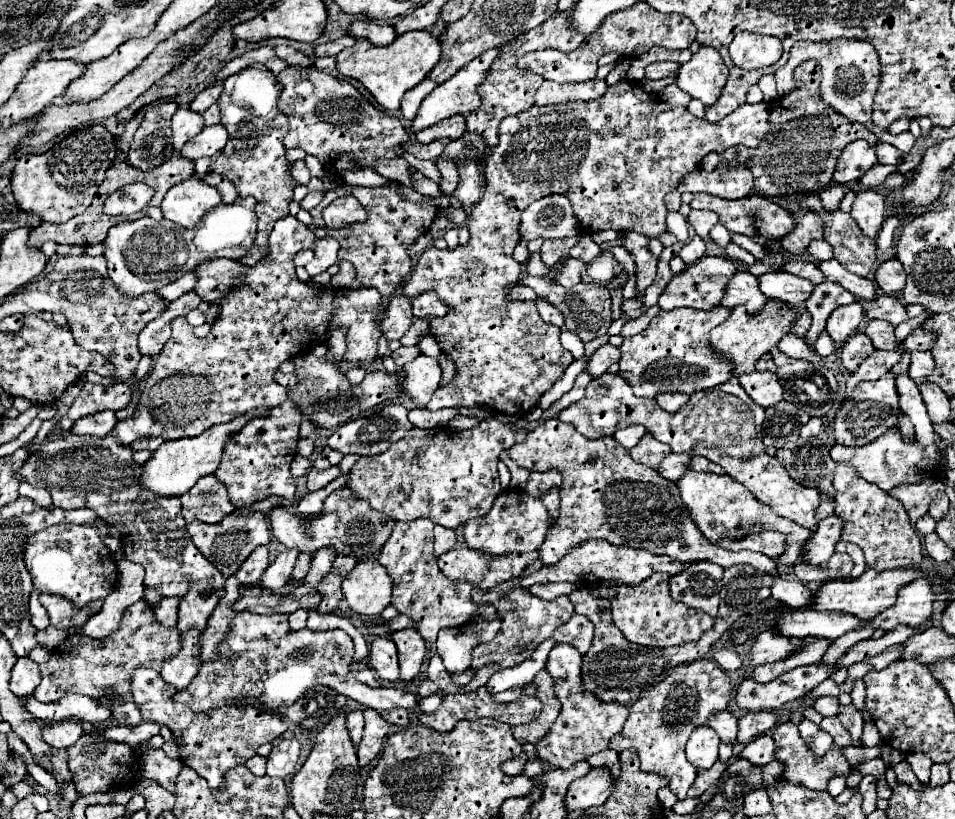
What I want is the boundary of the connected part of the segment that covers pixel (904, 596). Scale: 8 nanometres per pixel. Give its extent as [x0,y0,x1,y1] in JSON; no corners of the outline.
[872,579,934,631]

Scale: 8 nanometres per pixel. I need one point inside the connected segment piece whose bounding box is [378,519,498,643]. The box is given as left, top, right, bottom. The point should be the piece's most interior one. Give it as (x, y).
(421, 591)

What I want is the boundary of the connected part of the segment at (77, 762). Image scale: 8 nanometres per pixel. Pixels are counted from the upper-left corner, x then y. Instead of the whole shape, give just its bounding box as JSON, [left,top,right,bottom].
[68,729,140,797]

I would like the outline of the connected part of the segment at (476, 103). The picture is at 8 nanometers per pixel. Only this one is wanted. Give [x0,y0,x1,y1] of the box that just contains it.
[412,49,500,133]

